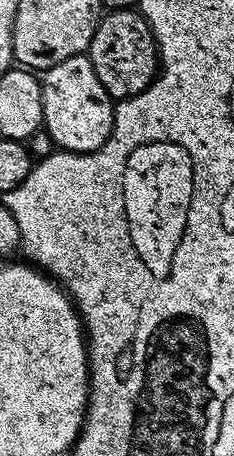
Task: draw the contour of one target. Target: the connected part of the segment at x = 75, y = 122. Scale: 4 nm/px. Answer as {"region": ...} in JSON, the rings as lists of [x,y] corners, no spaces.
{"region":[[[89,56],[64,59],[64,63],[56,63],[56,67],[45,70],[42,82],[42,124],[50,134],[53,144],[59,150],[68,153],[91,153],[106,142],[112,131],[115,102],[108,95],[104,83],[96,75]]]}

